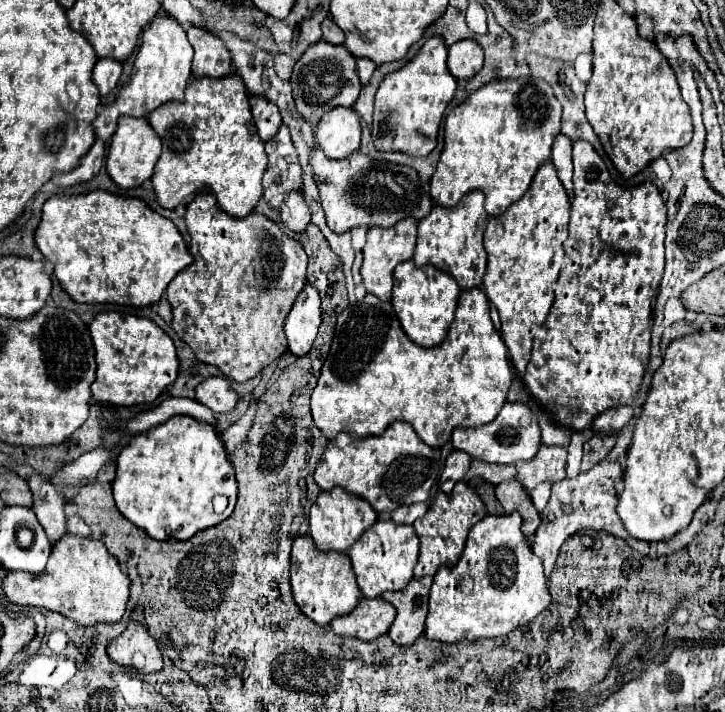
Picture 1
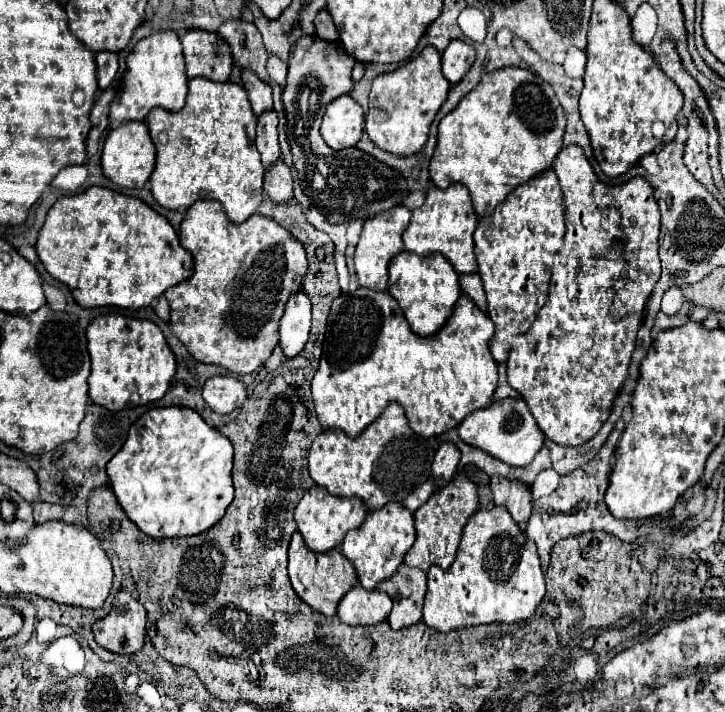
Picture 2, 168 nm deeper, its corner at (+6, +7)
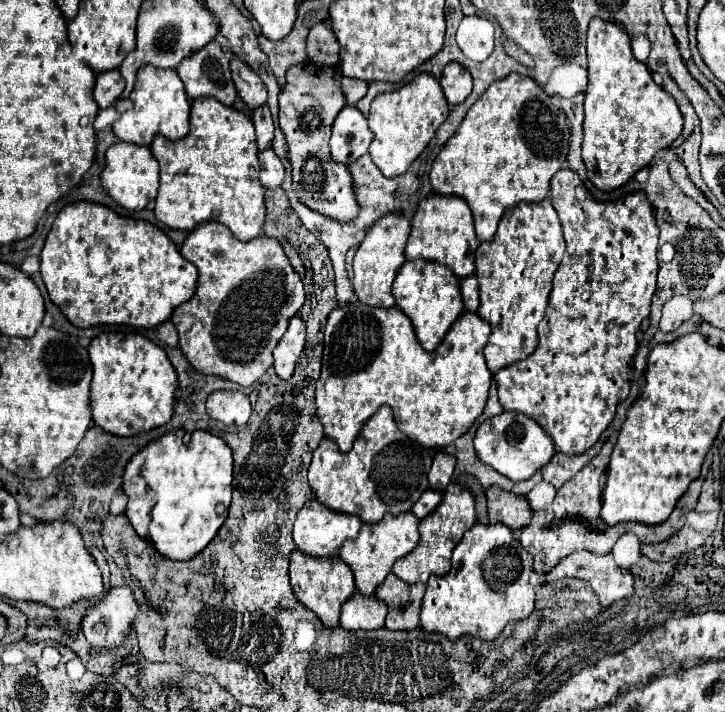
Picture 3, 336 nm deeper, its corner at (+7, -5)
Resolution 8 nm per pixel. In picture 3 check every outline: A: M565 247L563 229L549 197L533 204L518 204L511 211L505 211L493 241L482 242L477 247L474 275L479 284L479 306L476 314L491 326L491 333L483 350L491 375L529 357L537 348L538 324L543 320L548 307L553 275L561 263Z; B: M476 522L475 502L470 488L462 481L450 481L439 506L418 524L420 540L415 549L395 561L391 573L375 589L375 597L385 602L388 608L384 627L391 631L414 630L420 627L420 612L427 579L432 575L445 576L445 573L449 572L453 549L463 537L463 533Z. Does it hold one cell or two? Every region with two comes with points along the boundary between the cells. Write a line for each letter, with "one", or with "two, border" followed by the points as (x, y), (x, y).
A: one
B: two, border (391, 573), (409, 583), (421, 582), (425, 585)

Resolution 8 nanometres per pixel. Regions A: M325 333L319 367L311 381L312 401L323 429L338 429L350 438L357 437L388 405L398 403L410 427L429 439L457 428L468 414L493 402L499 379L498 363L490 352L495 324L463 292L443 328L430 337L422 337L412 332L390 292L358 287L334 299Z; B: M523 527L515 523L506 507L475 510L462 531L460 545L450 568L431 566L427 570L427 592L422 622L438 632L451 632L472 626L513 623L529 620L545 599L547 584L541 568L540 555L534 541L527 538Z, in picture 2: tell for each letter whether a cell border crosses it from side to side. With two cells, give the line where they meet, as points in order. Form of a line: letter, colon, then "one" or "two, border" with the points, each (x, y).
A: one
B: one

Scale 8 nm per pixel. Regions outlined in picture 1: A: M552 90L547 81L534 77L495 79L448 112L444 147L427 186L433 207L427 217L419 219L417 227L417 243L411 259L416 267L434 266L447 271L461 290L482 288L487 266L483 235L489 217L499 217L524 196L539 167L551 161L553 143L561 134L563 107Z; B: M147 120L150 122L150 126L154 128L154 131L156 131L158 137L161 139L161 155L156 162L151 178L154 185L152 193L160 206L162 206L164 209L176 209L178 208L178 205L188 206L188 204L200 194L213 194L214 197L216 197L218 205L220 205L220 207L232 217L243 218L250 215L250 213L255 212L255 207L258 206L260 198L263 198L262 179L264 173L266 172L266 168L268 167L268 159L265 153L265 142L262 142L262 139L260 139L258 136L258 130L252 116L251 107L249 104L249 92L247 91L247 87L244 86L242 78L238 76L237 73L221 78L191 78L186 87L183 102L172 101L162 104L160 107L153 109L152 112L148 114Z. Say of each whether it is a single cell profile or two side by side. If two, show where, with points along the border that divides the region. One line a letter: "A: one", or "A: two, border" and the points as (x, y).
A: two, border (433, 204), (452, 206), (468, 191), (478, 189), (483, 194), (484, 210), (489, 216)
B: one

